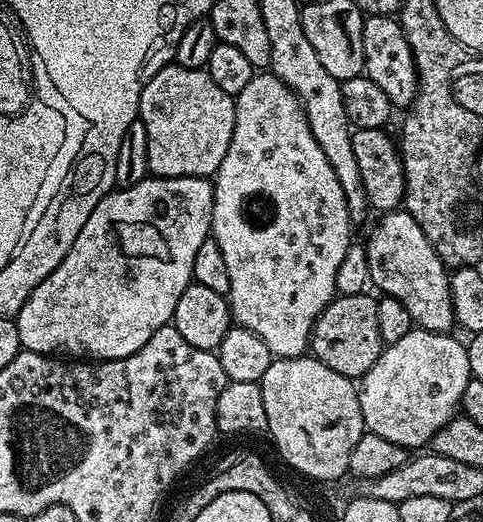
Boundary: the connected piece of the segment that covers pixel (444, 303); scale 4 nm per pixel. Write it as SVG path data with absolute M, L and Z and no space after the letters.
M388 211L373 229L366 247L368 273L381 294L400 299L408 311L411 322L419 329L433 333L450 333L455 328L450 273L439 259L428 235L416 223L412 214L405 211Z

